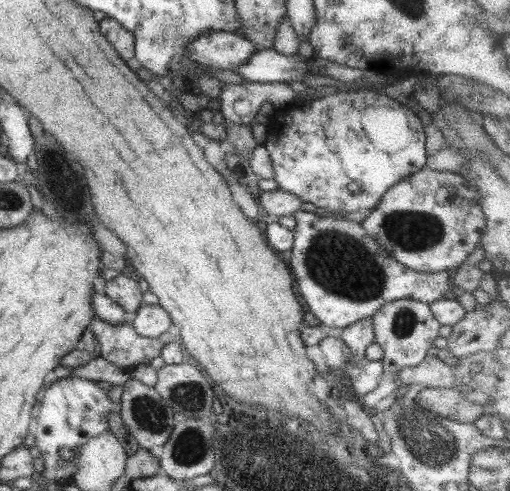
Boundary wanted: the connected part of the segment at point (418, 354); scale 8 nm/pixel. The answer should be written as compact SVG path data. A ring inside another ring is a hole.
M396 299L384 303L372 315L374 343L383 350L383 378L371 391L368 391L359 402L369 412L373 412L374 405L389 393L394 393L401 385L396 374L402 367L415 367L426 356L427 350L433 347L433 340L438 337L440 325L430 312L426 303L412 299Z

